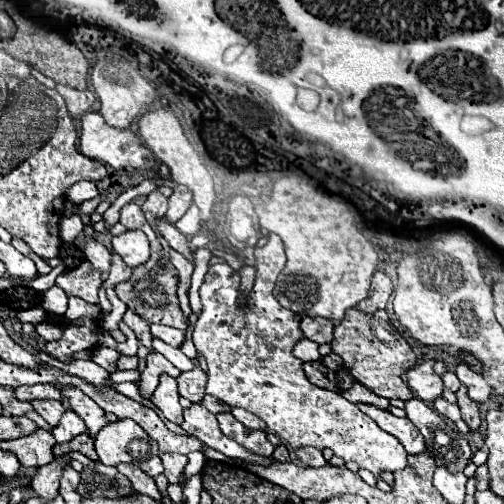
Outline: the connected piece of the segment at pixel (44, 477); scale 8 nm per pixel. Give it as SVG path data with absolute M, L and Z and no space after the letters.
M62 455L62 457L56 457L52 463L38 467L38 471L34 473L32 483L30 483L32 491L44 501L52 501L54 497L58 497L58 479L62 473L60 469L68 463L70 463L70 457Z

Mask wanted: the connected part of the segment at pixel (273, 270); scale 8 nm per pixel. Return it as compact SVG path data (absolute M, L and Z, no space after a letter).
M268 235L268 243L262 249L254 249L256 257L256 279L254 287L246 295L246 305L238 303L240 293L240 273L234 271L228 263L210 265L204 283L200 287L200 299L202 299L202 313L194 325L192 341L196 345L196 351L200 357L206 359L208 365L208 385L206 393L214 395L216 399L228 403L230 407L242 407L260 419L266 421L268 431L276 433L284 443L292 445L294 449L300 447L316 447L316 449L332 449L334 455L342 457L344 461L356 461L362 469L372 471L374 475L380 475L382 471L398 471L406 467L406 449L400 445L396 437L390 437L386 431L382 431L368 415L364 415L358 405L346 401L340 393L332 393L326 389L320 389L312 385L302 369L302 361L292 355L292 349L298 341L304 339L300 331L300 319L294 311L284 309L276 297L272 295L274 281L278 273L284 269L286 255L280 237Z

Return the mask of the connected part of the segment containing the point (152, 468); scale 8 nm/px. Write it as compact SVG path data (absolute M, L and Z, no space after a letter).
M122 419L108 423L98 431L98 437L94 437L94 447L104 465L134 463L150 477L162 473L158 445L154 445L134 421Z

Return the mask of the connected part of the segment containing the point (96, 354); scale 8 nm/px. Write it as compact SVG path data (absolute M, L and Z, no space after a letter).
M96 347L96 349L92 351L92 361L98 363L100 367L104 367L108 373L116 371L116 361L118 361L118 357L120 357L120 353L114 351L114 349L110 349L110 347Z

